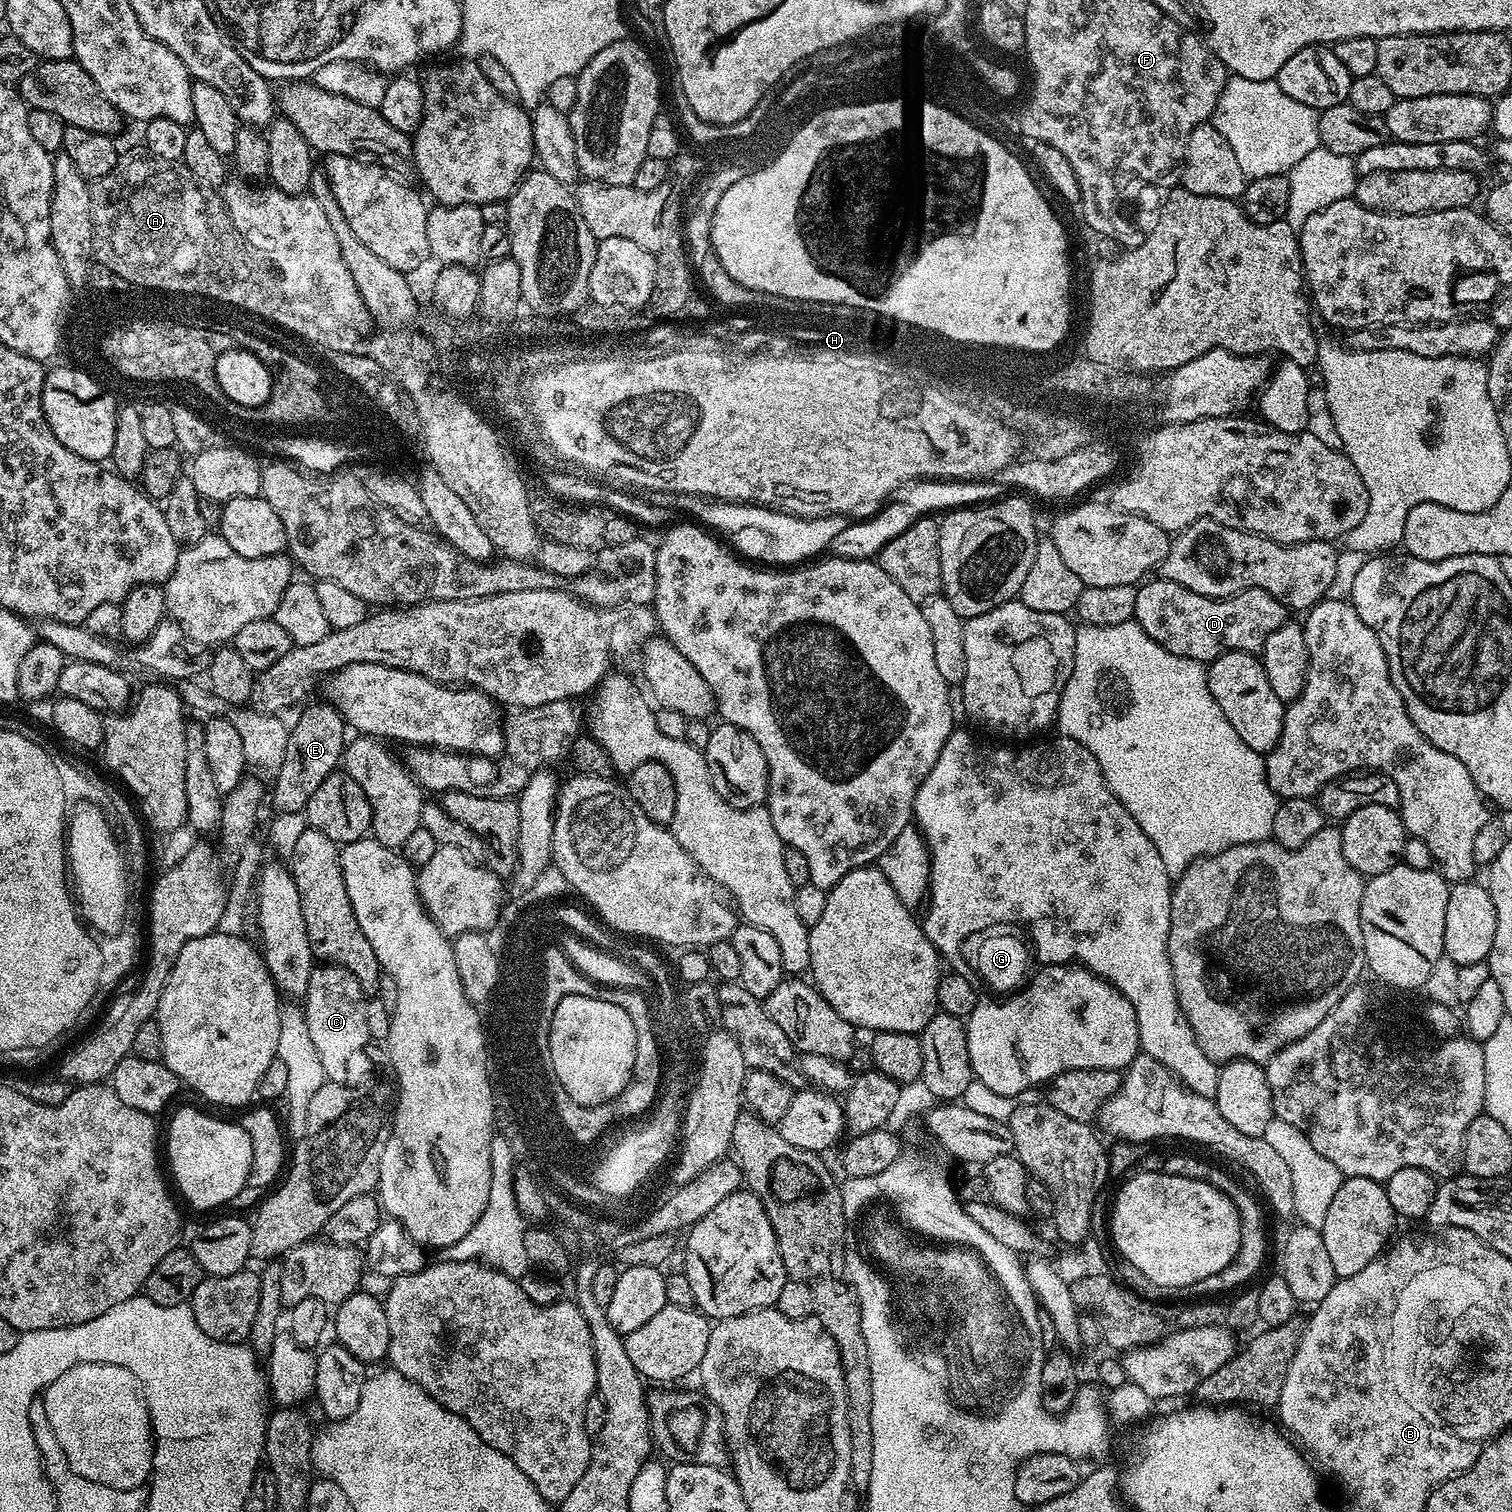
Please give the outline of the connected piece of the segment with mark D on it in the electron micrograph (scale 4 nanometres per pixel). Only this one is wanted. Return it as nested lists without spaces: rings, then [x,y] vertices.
[[[1155,579],[1136,588],[1136,611],[1141,617],[1160,620],[1168,635],[1163,637],[1164,647],[1179,656],[1211,662],[1223,652],[1260,650],[1268,635],[1286,623],[1285,601],[1261,588],[1246,588],[1236,596],[1217,598],[1198,594],[1176,580]]]

